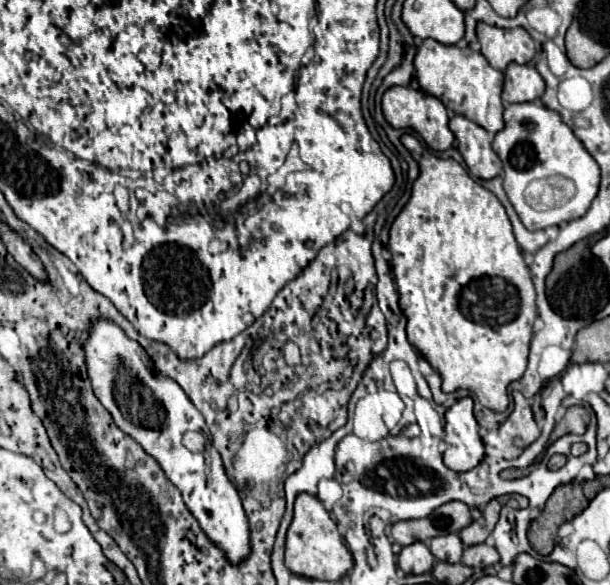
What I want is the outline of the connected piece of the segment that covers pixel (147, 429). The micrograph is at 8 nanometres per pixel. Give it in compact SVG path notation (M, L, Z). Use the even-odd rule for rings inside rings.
M107 319L93 323L89 339L85 341L85 357L95 395L113 415L117 427L157 459L167 479L181 491L187 509L199 521L205 535L223 549L227 561L231 565L245 561L251 553L251 533L245 509L237 489L225 475L203 415L195 409L185 391L173 379L161 377L153 369L153 361L145 349ZM185 431L197 431L205 437L205 449L201 453L191 453L183 447L181 437Z

